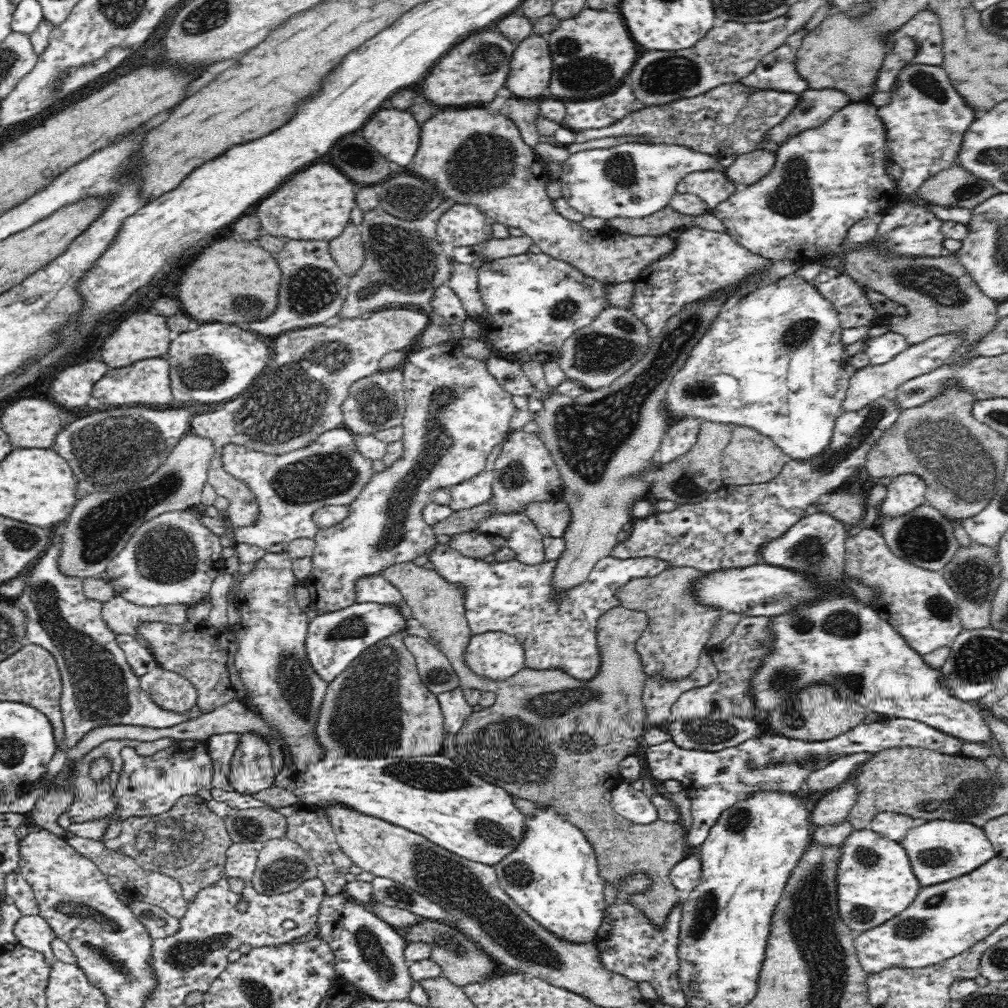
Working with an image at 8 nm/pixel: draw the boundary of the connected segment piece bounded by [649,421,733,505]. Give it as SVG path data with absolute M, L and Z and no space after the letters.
M702 421L700 433L692 449L670 464L661 464L650 479L652 496L659 500L672 500L677 505L696 504L706 500L716 489L723 485L721 455L732 436L732 424Z

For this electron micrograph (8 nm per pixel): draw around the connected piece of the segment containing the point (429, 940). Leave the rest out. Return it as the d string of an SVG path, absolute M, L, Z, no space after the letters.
M430 919L421 923L422 925L420 926L416 925L406 930L405 940L407 942L424 942L430 945L430 959L440 966L443 975L455 985L464 988L467 984L487 979L494 974L498 962L493 960L484 950L451 923Z

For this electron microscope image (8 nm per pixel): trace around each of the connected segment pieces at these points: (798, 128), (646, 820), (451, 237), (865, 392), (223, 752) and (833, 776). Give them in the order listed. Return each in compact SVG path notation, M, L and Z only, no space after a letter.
M808 88L800 93L800 101L792 108L792 112L780 124L768 130L764 140L778 145L784 144L784 140L788 140L790 136L818 128L836 111L852 102L845 92L834 88L820 90Z
M620 782L612 789L613 810L635 826L643 826L658 820L654 803L642 790L636 790L630 784Z
M472 204L452 205L437 222L438 239L448 248L476 246L489 237L486 216Z
M942 334L925 340L912 341L906 350L899 352L892 360L884 364L867 365L851 376L846 398L842 404L842 412L857 412L864 406L872 404L880 398L893 395L895 390L906 381L928 374L938 367L946 365L949 356L961 345L963 334Z
M215 734L209 736L204 741L207 744L208 754L213 764L212 786L217 789L232 792L235 788L232 788L232 785L230 786L229 781L230 761L236 750L239 734Z
M858 752L842 756L821 769L816 769L808 775L808 788L812 792L830 792L838 784L843 784L845 780L852 776L857 766L864 764L874 753Z

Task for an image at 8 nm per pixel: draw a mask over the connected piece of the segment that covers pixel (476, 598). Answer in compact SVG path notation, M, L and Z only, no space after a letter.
M436 543L429 561L441 578L463 590L465 617L474 635L494 631L508 633L523 646L525 668L559 669L584 681L594 678L600 671L596 622L604 612L621 605L616 597L620 588L633 578L656 576L670 567L665 560L653 556L620 560L610 555L595 564L582 584L554 597L552 574L558 559L537 565L524 564L516 558L488 563L464 556L448 544Z

